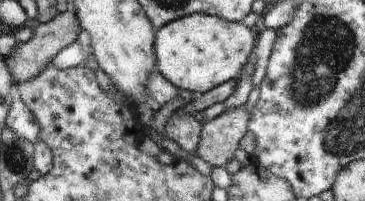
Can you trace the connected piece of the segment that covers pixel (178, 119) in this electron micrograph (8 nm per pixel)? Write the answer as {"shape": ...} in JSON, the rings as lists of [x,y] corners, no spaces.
{"shape":[[[173,113],[165,126],[165,138],[172,139],[186,153],[197,155],[202,123],[193,115]]]}

